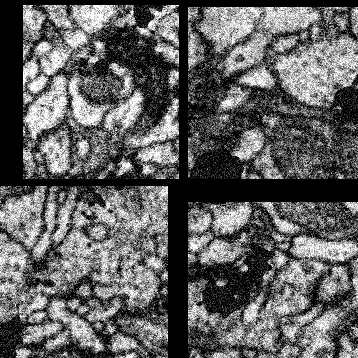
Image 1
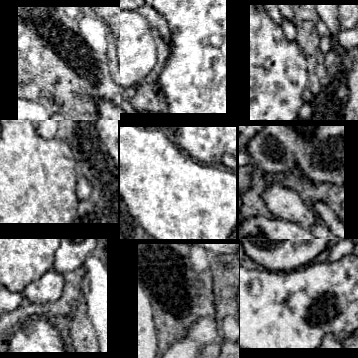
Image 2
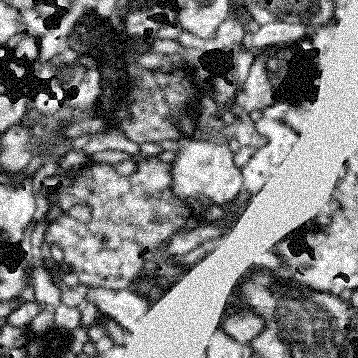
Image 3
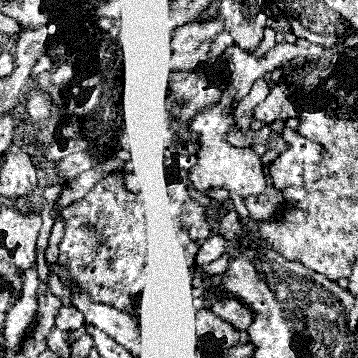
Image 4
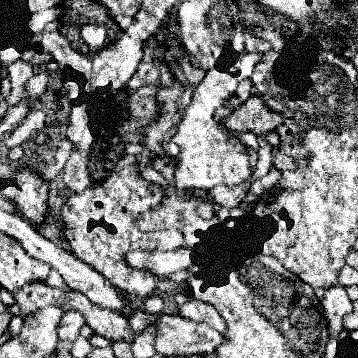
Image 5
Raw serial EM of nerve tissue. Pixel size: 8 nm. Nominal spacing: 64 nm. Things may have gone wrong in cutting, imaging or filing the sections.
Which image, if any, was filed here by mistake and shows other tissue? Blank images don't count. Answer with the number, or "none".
2

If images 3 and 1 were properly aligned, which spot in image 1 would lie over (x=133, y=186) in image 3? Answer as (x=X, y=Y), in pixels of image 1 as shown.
(x=139, y=203)

